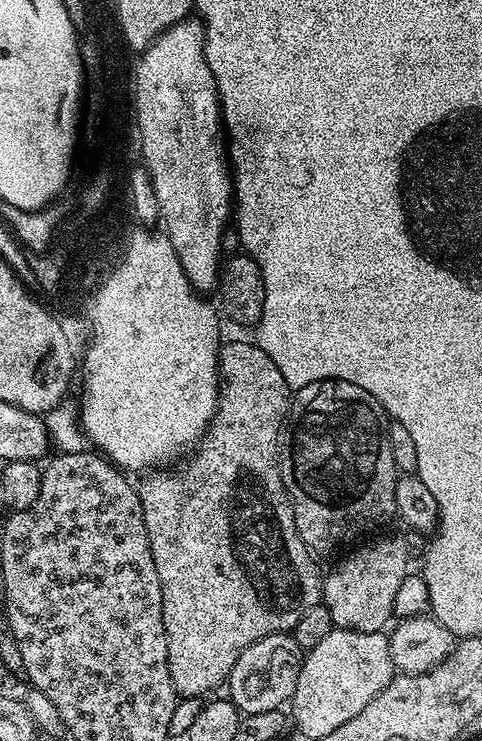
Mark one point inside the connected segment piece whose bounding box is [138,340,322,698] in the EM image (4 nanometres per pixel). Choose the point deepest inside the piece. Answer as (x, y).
(233, 569)

